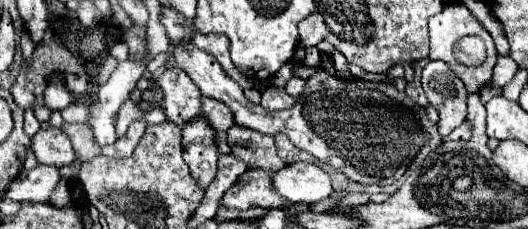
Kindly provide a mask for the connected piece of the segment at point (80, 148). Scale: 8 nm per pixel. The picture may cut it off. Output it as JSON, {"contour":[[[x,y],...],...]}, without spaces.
{"contour":[[[64,124],[62,130],[70,138],[78,160],[84,162],[84,160],[90,160],[90,158],[96,158],[98,154],[102,154],[102,148],[94,142],[94,136],[90,134],[90,126],[84,126],[84,124]]]}

